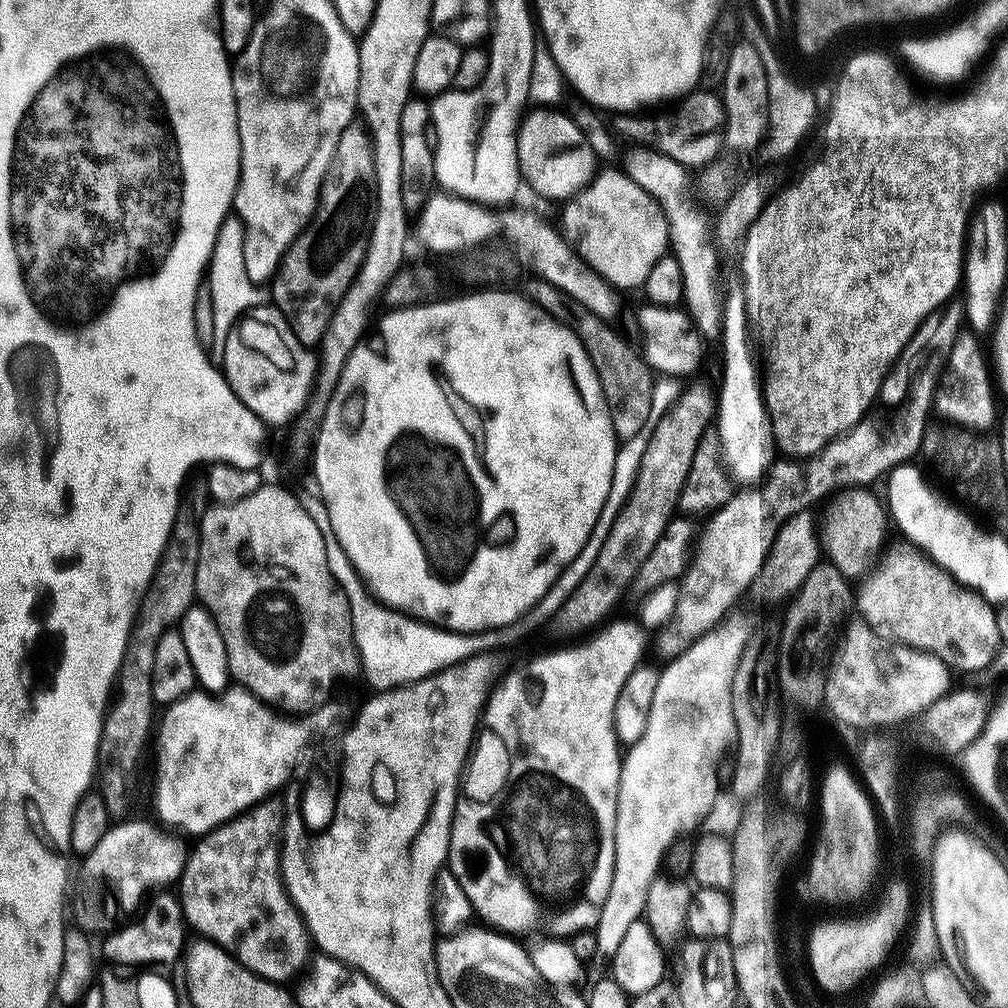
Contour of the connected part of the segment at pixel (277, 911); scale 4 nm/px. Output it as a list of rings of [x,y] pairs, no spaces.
[[[265,798],[260,803],[253,804],[251,808],[233,816],[231,820],[226,821],[224,824],[219,824],[211,832],[205,832],[203,836],[193,843],[196,845],[191,845],[188,860],[184,864],[184,869],[178,881],[178,887],[180,887],[178,899],[184,911],[187,927],[191,931],[193,928],[197,937],[211,940],[219,948],[225,948],[242,966],[246,966],[251,972],[258,974],[262,978],[277,982],[288,982],[291,976],[297,975],[296,977],[299,977],[301,975],[299,972],[306,968],[309,963],[308,946],[310,948],[310,935],[307,925],[304,924],[304,919],[300,916],[299,909],[296,908],[296,903],[288,896],[288,889],[284,887],[284,877],[280,868],[280,854],[282,851],[282,833],[286,823],[286,807],[284,808],[282,801],[272,799],[276,798]]]

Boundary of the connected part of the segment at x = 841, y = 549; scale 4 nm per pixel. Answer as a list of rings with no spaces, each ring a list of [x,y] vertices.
[[[848,490],[843,493],[845,495],[837,502],[829,520],[828,528],[824,530],[824,539],[822,542],[823,551],[826,553],[827,559],[835,565],[842,575],[855,578],[855,576],[867,577],[869,573],[877,567],[878,561],[881,559],[880,551],[884,548],[884,539],[888,536],[888,528],[890,529],[890,513],[886,507],[885,501],[875,496],[872,490]]]

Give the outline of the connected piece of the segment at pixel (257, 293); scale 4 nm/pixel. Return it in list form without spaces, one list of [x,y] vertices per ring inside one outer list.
[[[235,214],[227,216],[218,230],[216,245],[206,269],[206,286],[214,302],[214,342],[210,349],[210,356],[213,361],[220,362],[224,358],[228,331],[236,325],[237,320],[245,312],[249,312],[251,308],[257,308],[259,304],[267,304],[270,300],[269,289],[250,282],[250,274],[246,274],[244,227],[239,216]]]

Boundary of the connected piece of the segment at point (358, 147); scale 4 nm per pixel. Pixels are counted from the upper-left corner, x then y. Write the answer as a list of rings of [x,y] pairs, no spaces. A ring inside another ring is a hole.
[[[353,122],[346,126],[346,130],[342,130],[342,138],[338,138],[334,158],[330,162],[328,172],[324,175],[324,184],[320,188],[320,201],[316,204],[316,212],[308,227],[286,250],[280,270],[270,284],[274,306],[286,317],[298,342],[316,346],[326,334],[326,326],[330,326],[330,318],[334,318],[334,310],[338,302],[342,302],[346,290],[350,290],[366,258],[375,213],[376,175],[374,174],[372,137],[369,136],[367,127],[363,123]]]

